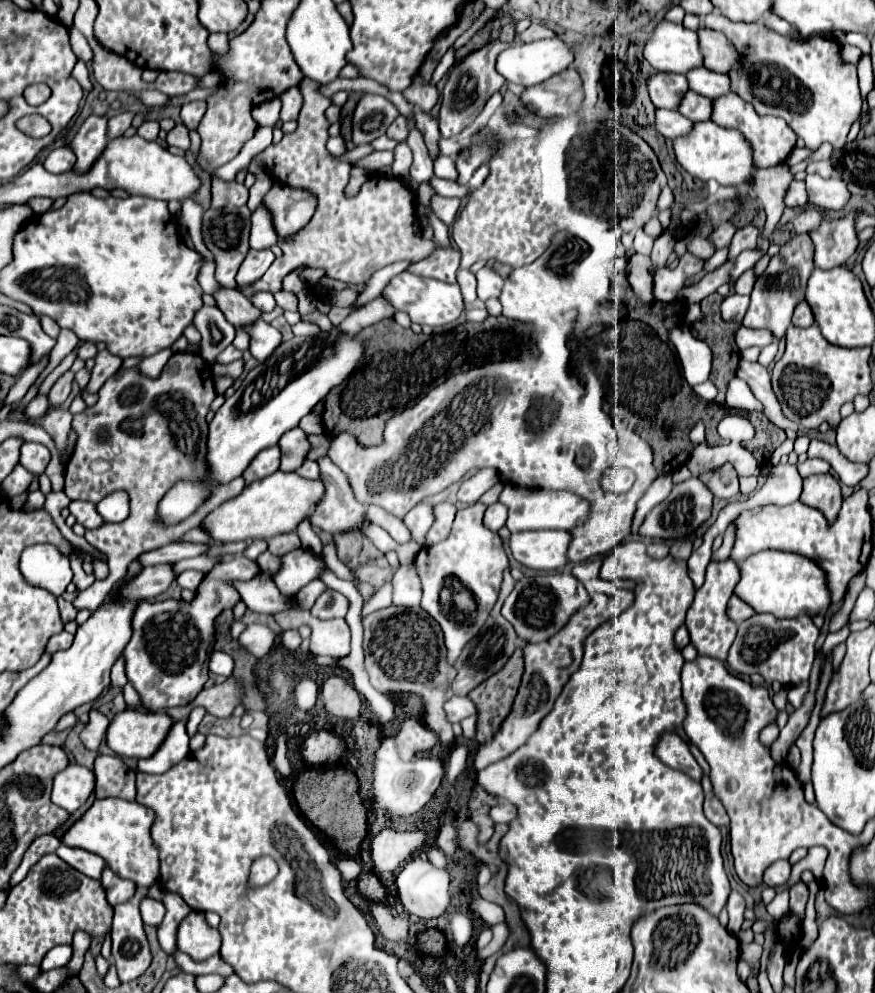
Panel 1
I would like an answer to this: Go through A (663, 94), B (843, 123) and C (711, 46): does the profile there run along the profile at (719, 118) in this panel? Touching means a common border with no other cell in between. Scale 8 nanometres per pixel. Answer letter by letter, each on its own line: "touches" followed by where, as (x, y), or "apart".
A: apart
B: touches (765, 115)
C: apart

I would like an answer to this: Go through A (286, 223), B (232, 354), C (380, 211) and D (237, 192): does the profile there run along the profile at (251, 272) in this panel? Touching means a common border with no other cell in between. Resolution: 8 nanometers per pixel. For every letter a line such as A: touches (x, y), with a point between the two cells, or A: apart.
A: apart
B: apart
C: touches (260, 276)
D: apart

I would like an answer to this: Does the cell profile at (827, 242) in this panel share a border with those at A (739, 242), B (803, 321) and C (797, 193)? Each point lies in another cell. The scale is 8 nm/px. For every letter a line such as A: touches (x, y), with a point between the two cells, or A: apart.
A: apart
B: apart
C: apart

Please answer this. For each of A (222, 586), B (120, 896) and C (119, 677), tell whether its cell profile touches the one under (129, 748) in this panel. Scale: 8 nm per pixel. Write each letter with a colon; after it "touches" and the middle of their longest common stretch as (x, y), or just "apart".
A: touches (152, 710)
B: apart
C: apart

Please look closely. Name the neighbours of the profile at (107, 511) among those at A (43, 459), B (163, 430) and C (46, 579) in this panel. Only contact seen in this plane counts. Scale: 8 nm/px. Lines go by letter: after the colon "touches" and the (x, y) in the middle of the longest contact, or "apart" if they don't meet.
A: apart
B: touches (127, 502)
C: apart

